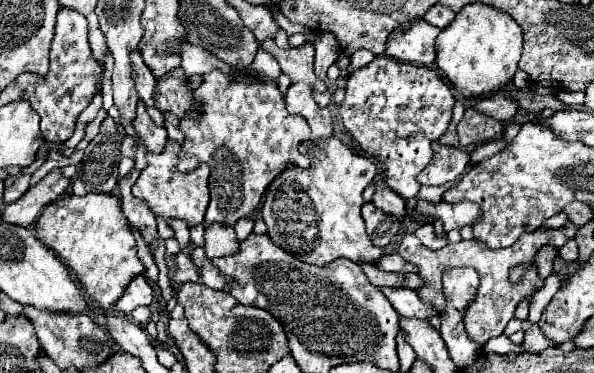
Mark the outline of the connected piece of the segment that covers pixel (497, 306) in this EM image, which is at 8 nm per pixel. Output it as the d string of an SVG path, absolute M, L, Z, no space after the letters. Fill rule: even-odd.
M568 223L564 229L538 229L534 233L522 233L522 237L518 237L518 241L512 245L512 247L506 247L506 249L488 249L486 245L482 245L480 241L460 241L460 243L448 243L446 247L438 249L438 251L430 251L426 249L424 245L420 245L420 241L414 237L414 235L406 235L398 253L420 267L420 277L426 281L426 285L418 291L420 299L422 301L428 301L432 303L438 311L444 311L446 307L446 299L442 295L442 271L448 269L448 267L474 267L478 273L480 273L480 289L478 289L478 295L476 295L476 301L468 307L466 315L464 315L464 325L466 325L466 333L468 337L478 343L480 347L484 347L484 343L490 339L490 337L498 337L502 335L506 323L514 317L514 311L516 311L516 305L520 301L524 301L526 297L534 295L538 289L544 287L544 279L538 277L538 271L534 267L534 255L544 247L544 245L552 245L556 249L560 249L566 241L570 241L574 235L576 235L578 227ZM516 265L530 265L530 269L526 269L524 277L518 281L518 283L512 283L508 279L510 275L510 269L516 267Z

